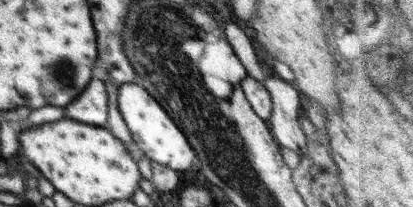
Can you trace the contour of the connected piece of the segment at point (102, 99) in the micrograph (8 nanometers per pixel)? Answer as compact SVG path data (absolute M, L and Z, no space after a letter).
M92 80L88 88L74 100L70 106L66 106L66 116L84 124L102 126L108 120L108 96L104 82Z

